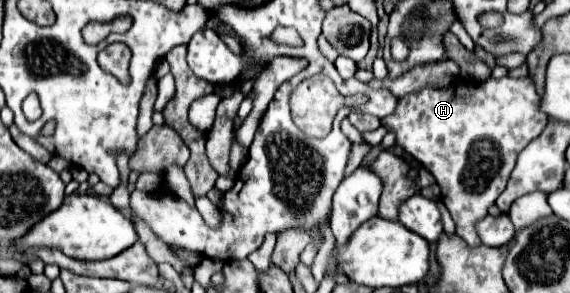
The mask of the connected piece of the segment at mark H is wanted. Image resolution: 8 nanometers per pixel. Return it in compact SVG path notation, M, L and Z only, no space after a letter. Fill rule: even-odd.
M509 76L501 80L487 78L485 82L469 82L459 78L459 82L455 82L455 86L449 86L447 90L427 88L419 94L407 94L399 98L399 110L391 118L381 120L383 126L397 134L397 144L435 176L437 184L441 186L441 200L455 222L455 232L471 248L481 246L475 224L487 216L489 206L495 204L497 196L505 190L517 154L543 132L547 122L549 116L541 112L541 102L529 76L517 80Z

